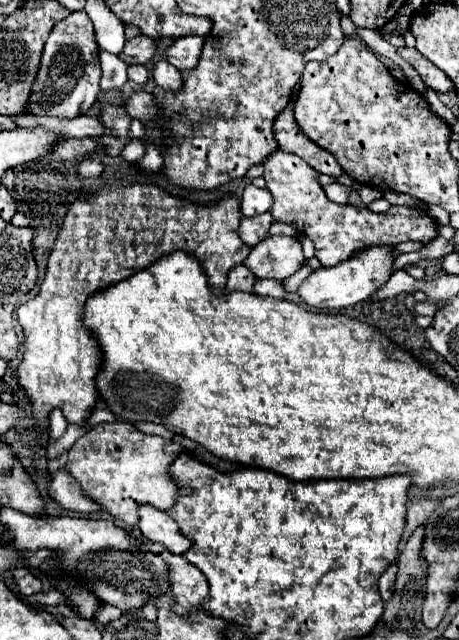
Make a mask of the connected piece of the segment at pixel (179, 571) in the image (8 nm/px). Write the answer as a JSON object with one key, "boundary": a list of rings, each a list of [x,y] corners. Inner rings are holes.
{"boundary":[[[141,540],[139,548],[143,552],[161,554],[169,568],[169,582],[173,592],[173,610],[179,614],[189,614],[199,610],[199,602],[207,596],[209,586],[203,576],[193,564],[189,564],[183,556],[175,556],[163,548],[163,544],[155,544],[151,540]]]}

